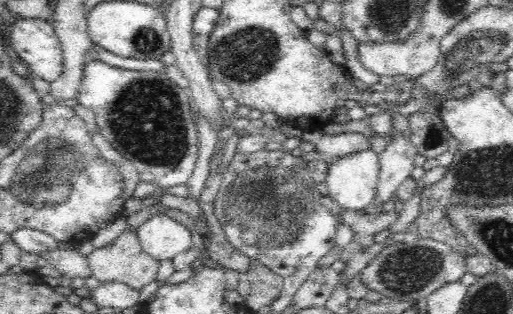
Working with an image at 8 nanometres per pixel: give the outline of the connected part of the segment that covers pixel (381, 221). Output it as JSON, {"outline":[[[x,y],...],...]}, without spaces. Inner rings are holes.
{"outline":[[[395,209],[389,212],[365,214],[363,211],[347,211],[340,214],[341,221],[349,224],[354,233],[354,241],[361,243],[364,237],[377,235],[385,230],[392,231],[392,226],[398,222],[399,212]]]}

